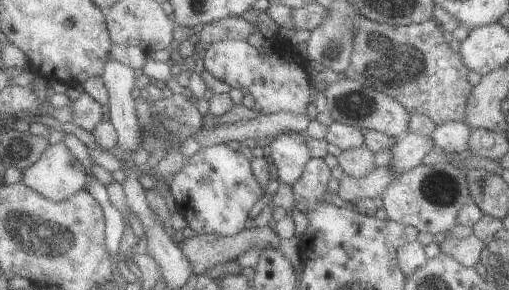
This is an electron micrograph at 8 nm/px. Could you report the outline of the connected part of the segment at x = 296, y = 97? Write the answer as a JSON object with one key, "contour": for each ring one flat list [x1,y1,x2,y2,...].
{"contour":[[274,28,267,40,271,44,272,52,266,55,260,49,251,48,246,40,224,39,212,43,204,51,204,69,231,88,238,87,250,94,254,100,254,113,309,112,315,91,306,72,308,60,302,58,289,41,279,38]]}

